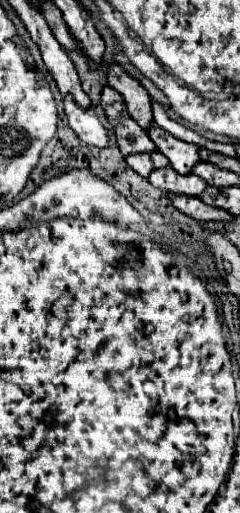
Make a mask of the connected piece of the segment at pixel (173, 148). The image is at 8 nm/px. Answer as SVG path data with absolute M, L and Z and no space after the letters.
M154 123L154 127L150 127L148 135L154 141L154 145L158 147L158 151L168 157L170 165L178 173L182 173L182 175L190 173L192 167L200 161L198 147L194 147L192 143L182 143L180 139L174 139L170 133L162 131L162 127L158 127L156 123Z

